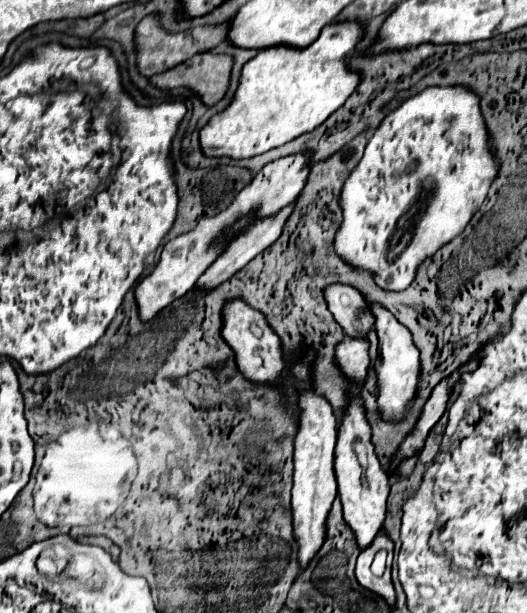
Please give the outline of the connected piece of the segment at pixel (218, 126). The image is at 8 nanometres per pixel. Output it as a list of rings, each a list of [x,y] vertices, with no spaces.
[[[344,20],[344,22],[340,22],[340,24],[328,24],[324,30],[322,30],[322,34],[318,36],[318,40],[316,42],[312,42],[310,46],[306,46],[306,48],[294,48],[294,46],[272,46],[272,48],[264,48],[264,50],[260,50],[258,52],[258,56],[254,56],[244,68],[242,68],[242,78],[240,78],[240,86],[238,86],[238,90],[236,90],[236,94],[234,94],[234,98],[232,98],[232,102],[230,102],[230,106],[222,112],[222,114],[216,114],[202,130],[200,130],[200,142],[202,142],[202,152],[206,154],[206,156],[230,156],[230,158],[252,158],[252,156],[256,156],[256,154],[262,154],[262,152],[266,152],[266,150],[272,150],[272,148],[278,148],[278,146],[282,146],[282,144],[286,144],[286,142],[290,142],[290,140],[294,140],[296,136],[300,136],[300,134],[304,134],[304,132],[312,132],[314,128],[318,128],[332,112],[336,112],[342,104],[344,104],[344,100],[360,86],[360,80],[362,80],[362,76],[358,74],[358,72],[354,72],[352,68],[348,68],[348,58],[350,58],[350,54],[354,52],[354,48],[356,48],[356,44],[364,38],[364,24],[360,24],[360,22],[356,22],[356,20]]]

